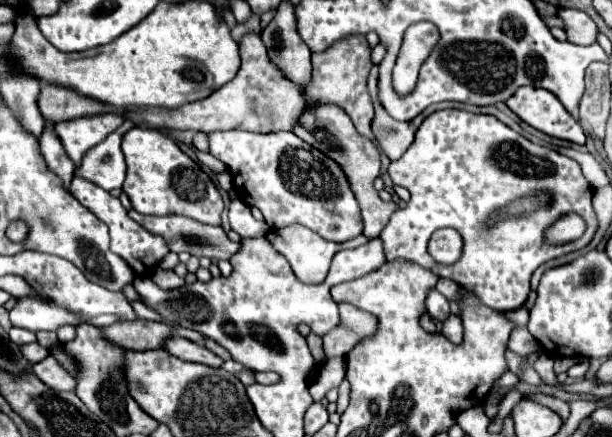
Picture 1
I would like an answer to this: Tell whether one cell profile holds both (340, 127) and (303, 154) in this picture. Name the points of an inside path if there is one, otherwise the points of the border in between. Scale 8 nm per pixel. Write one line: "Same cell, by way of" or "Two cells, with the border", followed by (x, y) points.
Two cells, with the border (292, 132), (294, 135), (301, 137), (307, 144), (321, 151), (326, 157), (336, 161), (344, 174)

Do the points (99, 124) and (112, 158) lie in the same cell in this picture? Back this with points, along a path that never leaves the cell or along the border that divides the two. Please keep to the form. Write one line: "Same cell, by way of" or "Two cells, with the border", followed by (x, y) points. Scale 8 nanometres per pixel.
Two cells, with the border (76, 167), (81, 163), (86, 151), (94, 148), (94, 145), (101, 143), (112, 131), (121, 127), (125, 120)

